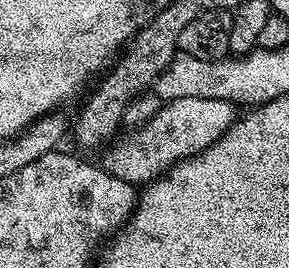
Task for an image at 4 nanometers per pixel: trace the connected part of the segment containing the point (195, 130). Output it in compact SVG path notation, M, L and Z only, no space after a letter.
M184 96L180 100L163 102L161 108L141 127L131 129L127 138L119 137L109 147L111 150L100 159L100 165L103 170L125 182L149 184L162 177L176 163L194 158L216 144L216 140L228 133L235 121L236 107L228 100Z

